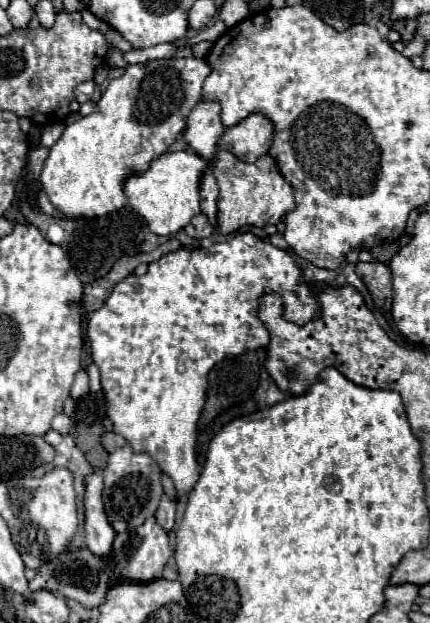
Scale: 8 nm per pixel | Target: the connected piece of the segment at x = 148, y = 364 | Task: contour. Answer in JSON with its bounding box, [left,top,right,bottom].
[87,232,321,496]

